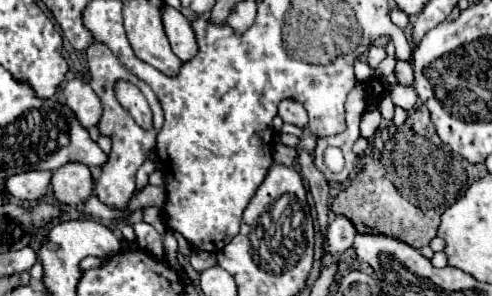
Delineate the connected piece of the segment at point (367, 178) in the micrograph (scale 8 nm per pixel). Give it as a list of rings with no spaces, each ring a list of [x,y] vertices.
[[[422,104],[408,116],[404,126],[388,126],[384,132],[380,132],[380,138],[376,136],[372,152],[360,158],[360,166],[352,182],[332,200],[332,212],[346,216],[362,234],[384,234],[420,248],[428,246],[428,242],[436,236],[440,214],[444,214],[444,210],[452,206],[452,202],[464,192],[466,180],[462,160],[456,160],[448,146],[438,138],[430,112]]]

